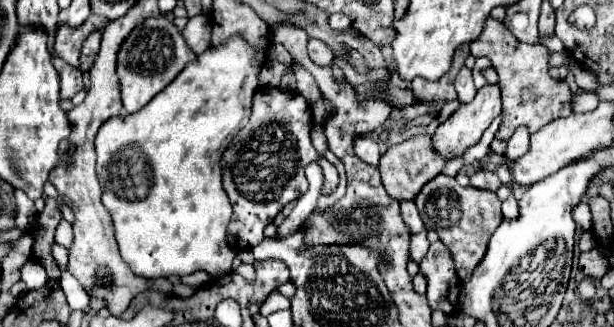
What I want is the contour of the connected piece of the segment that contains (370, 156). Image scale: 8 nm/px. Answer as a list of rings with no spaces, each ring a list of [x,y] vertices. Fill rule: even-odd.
[[[357,137],[357,139],[353,141],[353,151],[355,151],[355,155],[357,155],[361,161],[365,161],[365,163],[369,163],[369,165],[379,165],[379,147],[377,147],[375,141]]]

